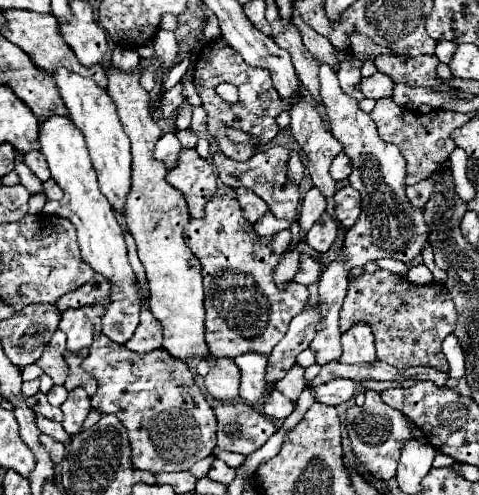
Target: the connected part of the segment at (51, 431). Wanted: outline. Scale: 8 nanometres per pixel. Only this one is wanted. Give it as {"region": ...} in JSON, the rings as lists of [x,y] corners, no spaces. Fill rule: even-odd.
{"region":[[[35,415],[35,419],[37,419],[37,427],[39,427],[41,433],[51,435],[53,439],[57,439],[61,443],[67,443],[69,441],[69,435],[65,433],[65,429],[63,429],[61,423],[51,421],[51,419],[45,419],[45,417],[39,417],[39,415]]]}

